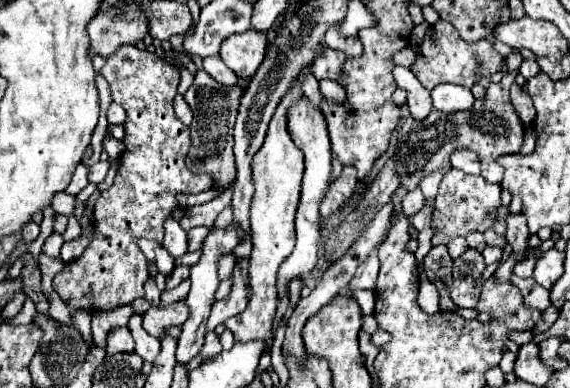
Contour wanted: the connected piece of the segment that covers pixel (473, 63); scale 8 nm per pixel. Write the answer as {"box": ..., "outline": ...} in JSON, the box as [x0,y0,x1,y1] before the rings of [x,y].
{"box":[411,20,503,90],"outline":[[[439,20],[437,24],[429,26],[429,30],[425,32],[425,38],[419,46],[419,54],[411,70],[427,90],[433,90],[441,82],[451,82],[451,84],[461,84],[471,88],[477,82],[477,72],[489,78],[491,74],[501,72],[503,66],[503,56],[491,46],[489,40],[481,38],[477,42],[467,42],[457,34],[457,30],[449,22]]]}

